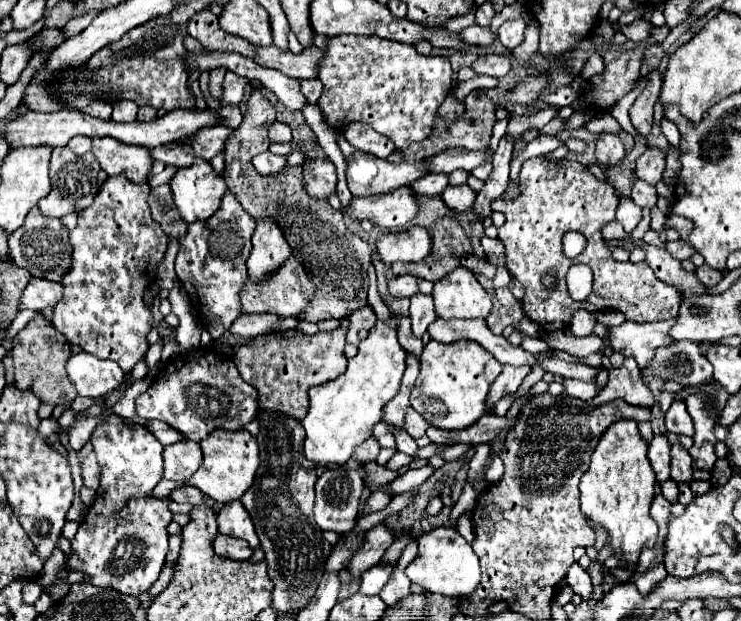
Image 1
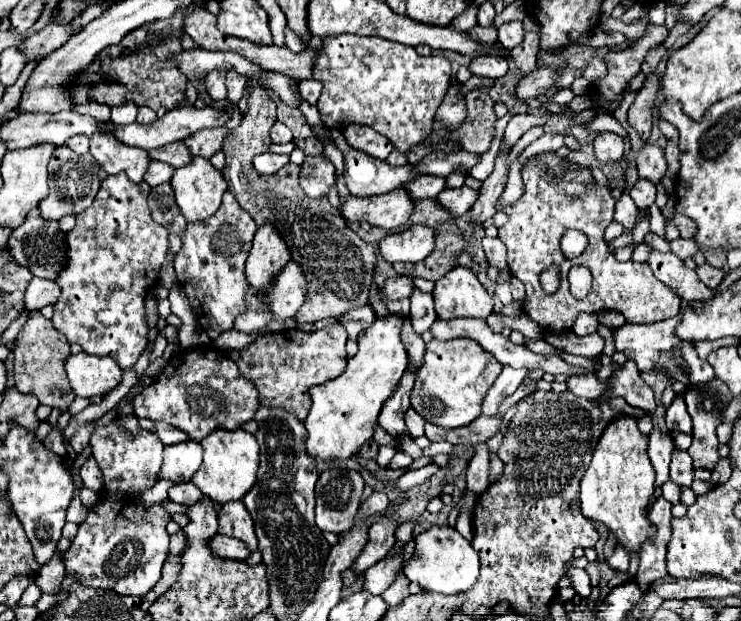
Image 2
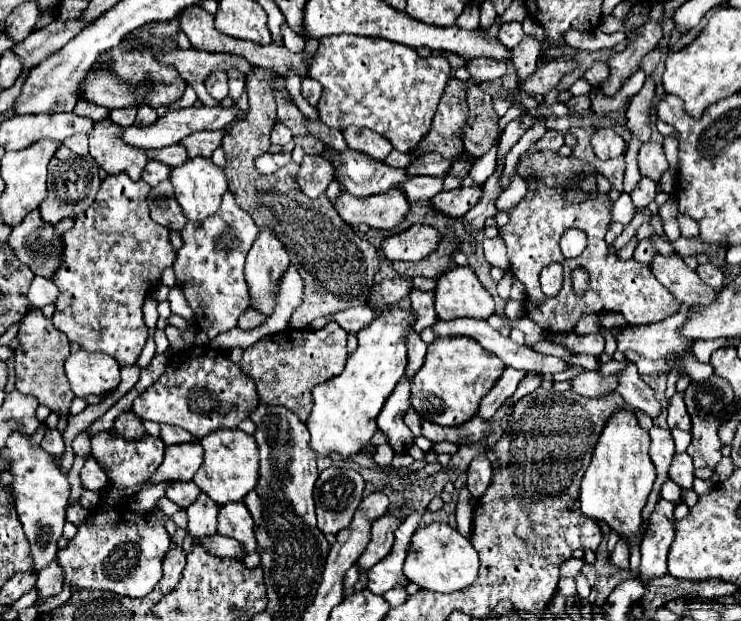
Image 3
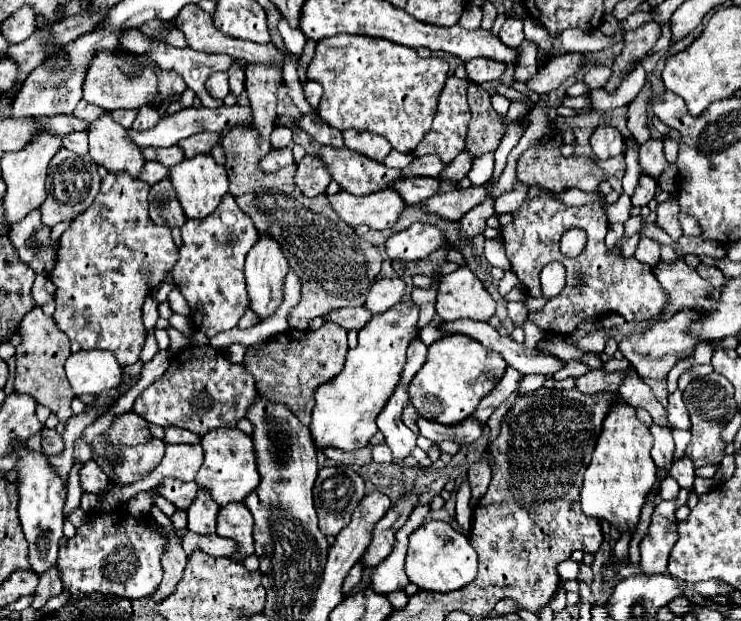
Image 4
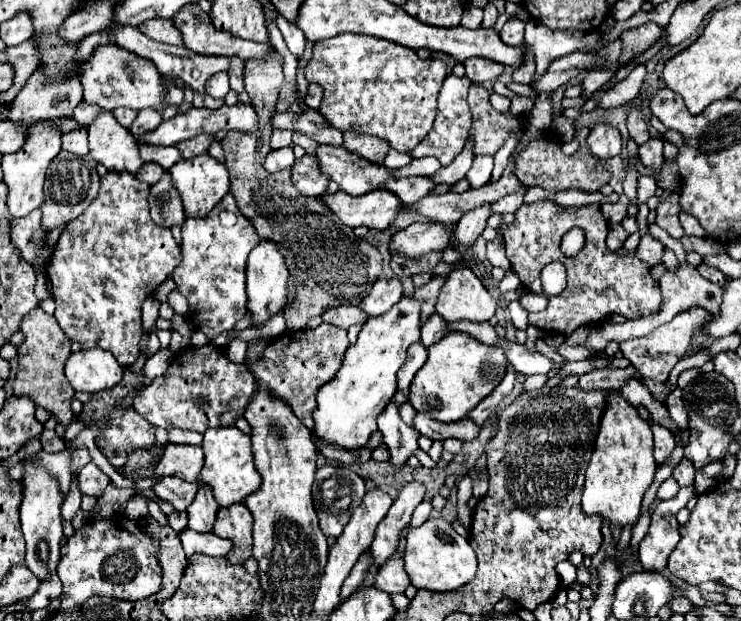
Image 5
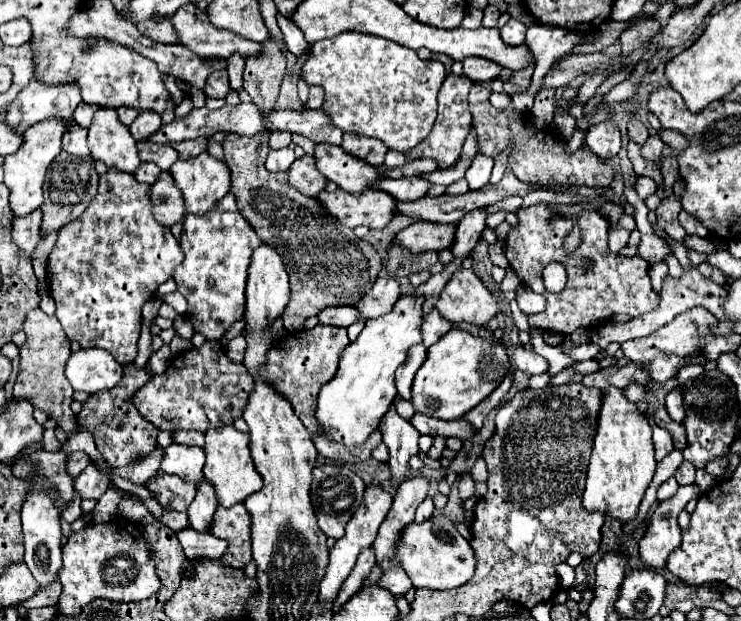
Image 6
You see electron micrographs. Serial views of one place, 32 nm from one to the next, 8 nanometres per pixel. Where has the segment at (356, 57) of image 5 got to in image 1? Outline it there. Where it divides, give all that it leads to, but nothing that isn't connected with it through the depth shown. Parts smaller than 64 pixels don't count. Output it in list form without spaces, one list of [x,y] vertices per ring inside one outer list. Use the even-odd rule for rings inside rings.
[[[378,36],[328,38],[316,78],[324,84],[318,108],[332,128],[344,130],[350,122],[366,122],[390,138],[400,152],[432,134],[436,110],[452,90],[448,58],[422,56],[410,44],[380,40]]]

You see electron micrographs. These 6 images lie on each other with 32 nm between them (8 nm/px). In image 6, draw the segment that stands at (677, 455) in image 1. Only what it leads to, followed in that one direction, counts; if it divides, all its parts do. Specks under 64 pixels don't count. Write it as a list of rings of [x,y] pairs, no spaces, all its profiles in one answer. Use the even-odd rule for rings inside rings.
[[[682,462],[682,466],[678,468],[678,472],[674,474],[674,478],[678,480],[678,484],[694,484],[694,478],[696,478],[696,468],[690,464],[690,462]]]

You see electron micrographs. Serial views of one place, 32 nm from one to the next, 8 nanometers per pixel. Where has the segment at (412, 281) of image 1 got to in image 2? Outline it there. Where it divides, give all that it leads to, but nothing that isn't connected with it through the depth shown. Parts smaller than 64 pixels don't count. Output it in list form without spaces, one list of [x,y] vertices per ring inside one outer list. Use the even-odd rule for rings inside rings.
[[[396,276],[384,282],[382,294],[386,300],[402,300],[414,292],[414,282],[408,276]]]

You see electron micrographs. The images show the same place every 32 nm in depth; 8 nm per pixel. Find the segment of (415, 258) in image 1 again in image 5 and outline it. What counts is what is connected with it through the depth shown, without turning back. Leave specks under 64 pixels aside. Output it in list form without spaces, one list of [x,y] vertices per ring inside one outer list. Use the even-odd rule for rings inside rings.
[[[438,222],[412,224],[394,234],[390,242],[390,252],[400,252],[408,258],[424,256],[432,250],[444,250],[450,246],[450,230]]]

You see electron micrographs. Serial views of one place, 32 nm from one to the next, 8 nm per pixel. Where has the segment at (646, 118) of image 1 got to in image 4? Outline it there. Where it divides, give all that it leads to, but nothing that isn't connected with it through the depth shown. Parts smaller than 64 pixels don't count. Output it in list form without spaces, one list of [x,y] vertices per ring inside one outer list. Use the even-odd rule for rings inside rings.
[[[644,86],[640,90],[640,94],[628,106],[628,130],[638,144],[644,144],[650,140],[648,116],[646,116],[646,108],[648,108],[650,98],[652,98],[652,90],[650,90],[650,86]]]

